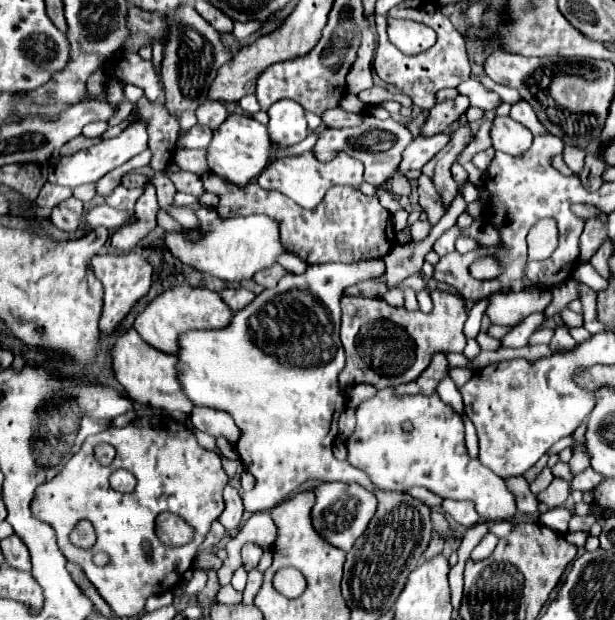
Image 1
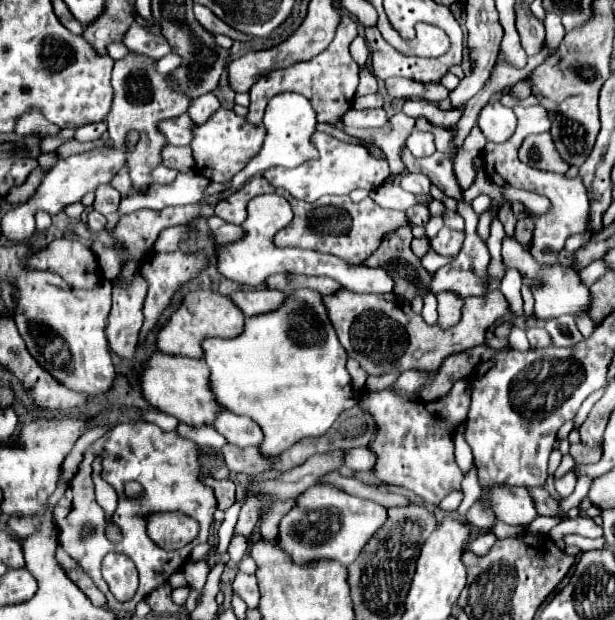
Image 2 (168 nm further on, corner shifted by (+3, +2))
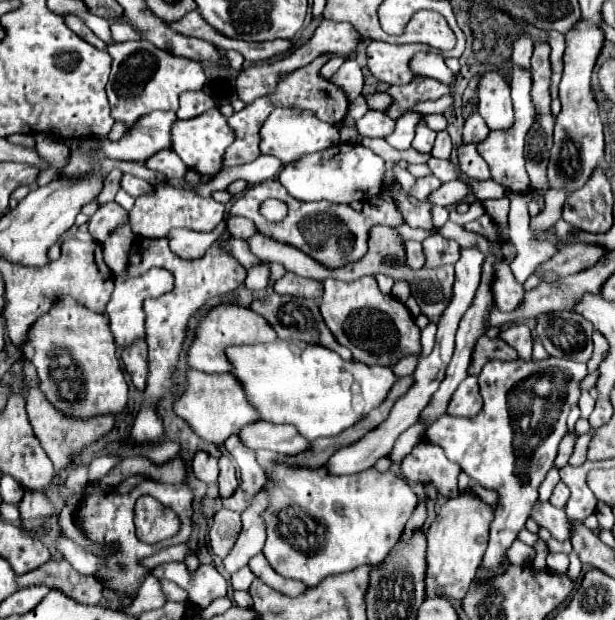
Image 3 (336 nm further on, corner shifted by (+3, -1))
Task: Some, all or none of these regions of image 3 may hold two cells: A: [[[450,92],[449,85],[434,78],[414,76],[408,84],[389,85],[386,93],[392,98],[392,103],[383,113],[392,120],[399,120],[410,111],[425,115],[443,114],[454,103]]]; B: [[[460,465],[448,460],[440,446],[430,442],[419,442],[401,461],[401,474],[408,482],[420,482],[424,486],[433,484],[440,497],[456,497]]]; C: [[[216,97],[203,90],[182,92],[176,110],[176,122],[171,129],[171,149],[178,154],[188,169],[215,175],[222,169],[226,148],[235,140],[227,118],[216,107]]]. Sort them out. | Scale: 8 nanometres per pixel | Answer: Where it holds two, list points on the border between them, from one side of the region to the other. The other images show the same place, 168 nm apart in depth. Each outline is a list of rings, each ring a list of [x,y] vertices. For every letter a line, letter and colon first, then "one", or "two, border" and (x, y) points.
A: two, border (449, 93), (443, 94), (435, 100), (418, 102), (410, 110)
B: one
C: two, border (216, 108), (210, 108), (189, 118), (177, 118)

